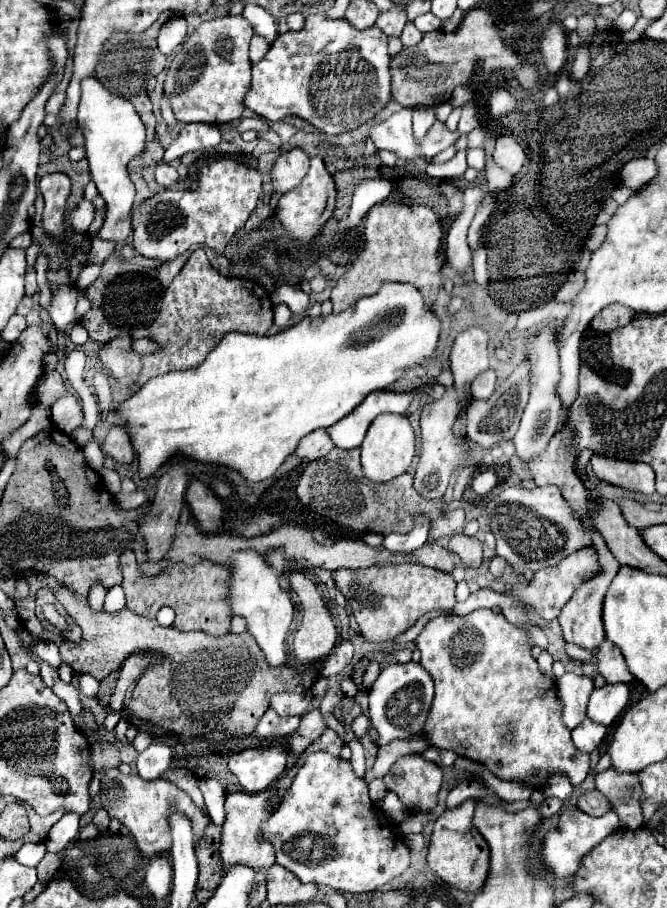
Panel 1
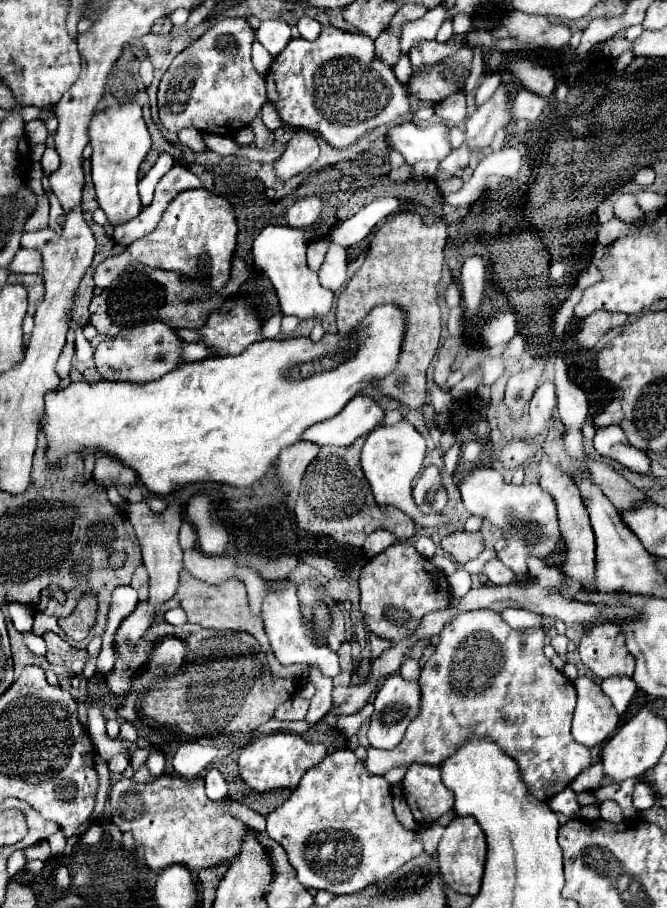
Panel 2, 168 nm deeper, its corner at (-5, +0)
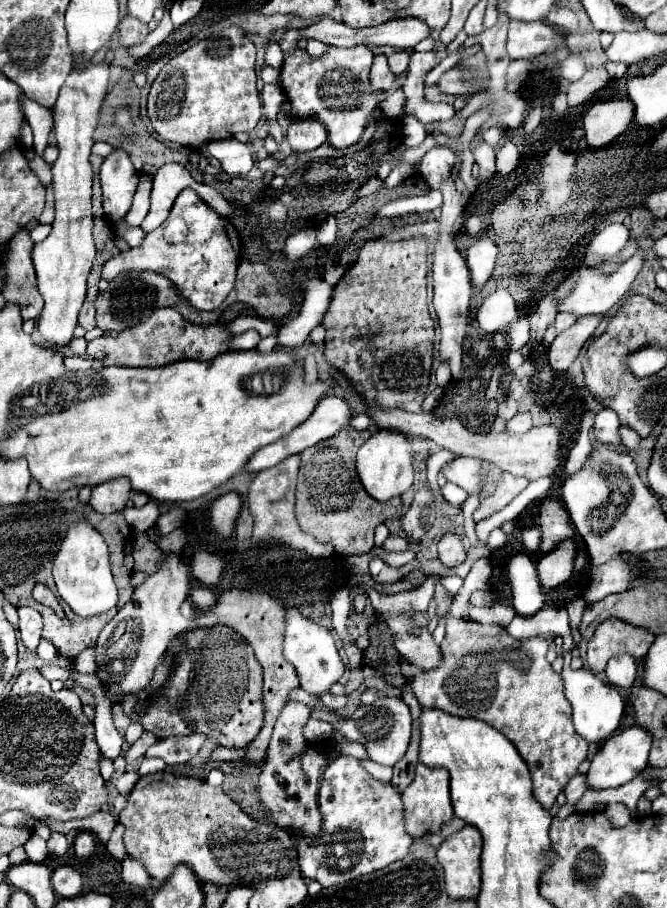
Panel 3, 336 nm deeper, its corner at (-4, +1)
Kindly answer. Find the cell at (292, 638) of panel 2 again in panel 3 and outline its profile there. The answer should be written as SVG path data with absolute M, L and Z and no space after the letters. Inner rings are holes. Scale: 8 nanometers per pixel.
M286 607L286 625L284 625L284 659L294 665L298 677L300 677L300 687L304 687L308 693L322 695L330 691L332 683L336 683L342 673L344 673L344 663L338 655L338 649L334 645L334 637L326 627L320 627L306 619L298 607Z

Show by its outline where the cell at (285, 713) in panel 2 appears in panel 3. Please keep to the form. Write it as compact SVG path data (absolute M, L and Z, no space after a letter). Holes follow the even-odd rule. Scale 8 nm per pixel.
M288 701L282 713L278 715L266 753L266 765L260 775L260 801L272 813L274 825L316 837L322 825L316 803L318 803L318 787L320 787L318 781L324 767L324 757L318 751L308 749L306 745L302 727L306 725L308 719L310 709L304 703L296 701Z

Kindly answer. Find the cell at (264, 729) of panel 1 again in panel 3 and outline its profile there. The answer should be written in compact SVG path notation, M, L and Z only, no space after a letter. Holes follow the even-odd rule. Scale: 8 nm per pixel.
M324 693L322 697L322 703L328 707L328 709L332 709L332 711L338 711L338 709L342 709L344 705L346 705L346 697L344 695L332 695L332 693Z

